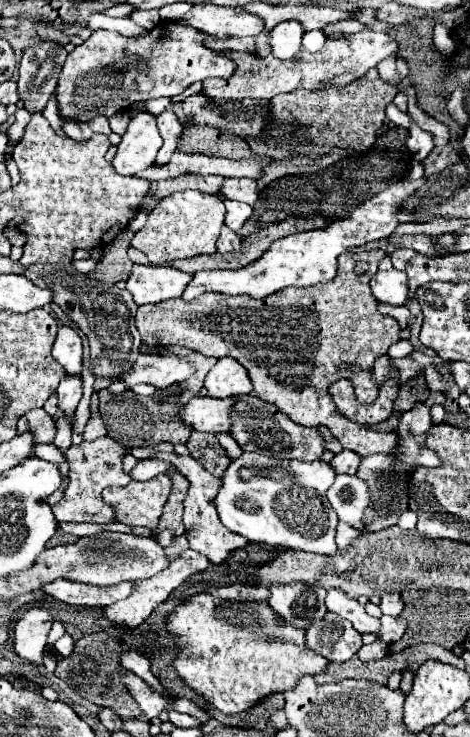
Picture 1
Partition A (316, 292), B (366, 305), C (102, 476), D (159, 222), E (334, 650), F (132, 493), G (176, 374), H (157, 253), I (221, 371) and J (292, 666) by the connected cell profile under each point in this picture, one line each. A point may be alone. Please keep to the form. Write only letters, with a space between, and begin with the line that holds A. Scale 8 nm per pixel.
A B
C
D H
E
F
G
I
J

